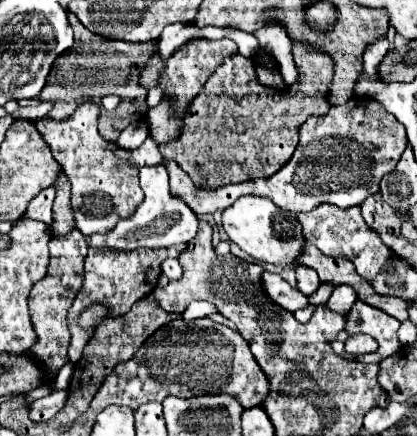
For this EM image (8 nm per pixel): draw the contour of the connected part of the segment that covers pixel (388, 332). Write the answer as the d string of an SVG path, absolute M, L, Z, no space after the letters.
M360 300L352 308L366 308L366 316L372 316L372 338L380 344L376 354L366 354L366 356L360 356L356 360L360 360L360 362L380 362L384 358L392 356L400 348L400 340L398 340L400 322L396 318L388 316L386 312L378 310L374 306L368 306Z

